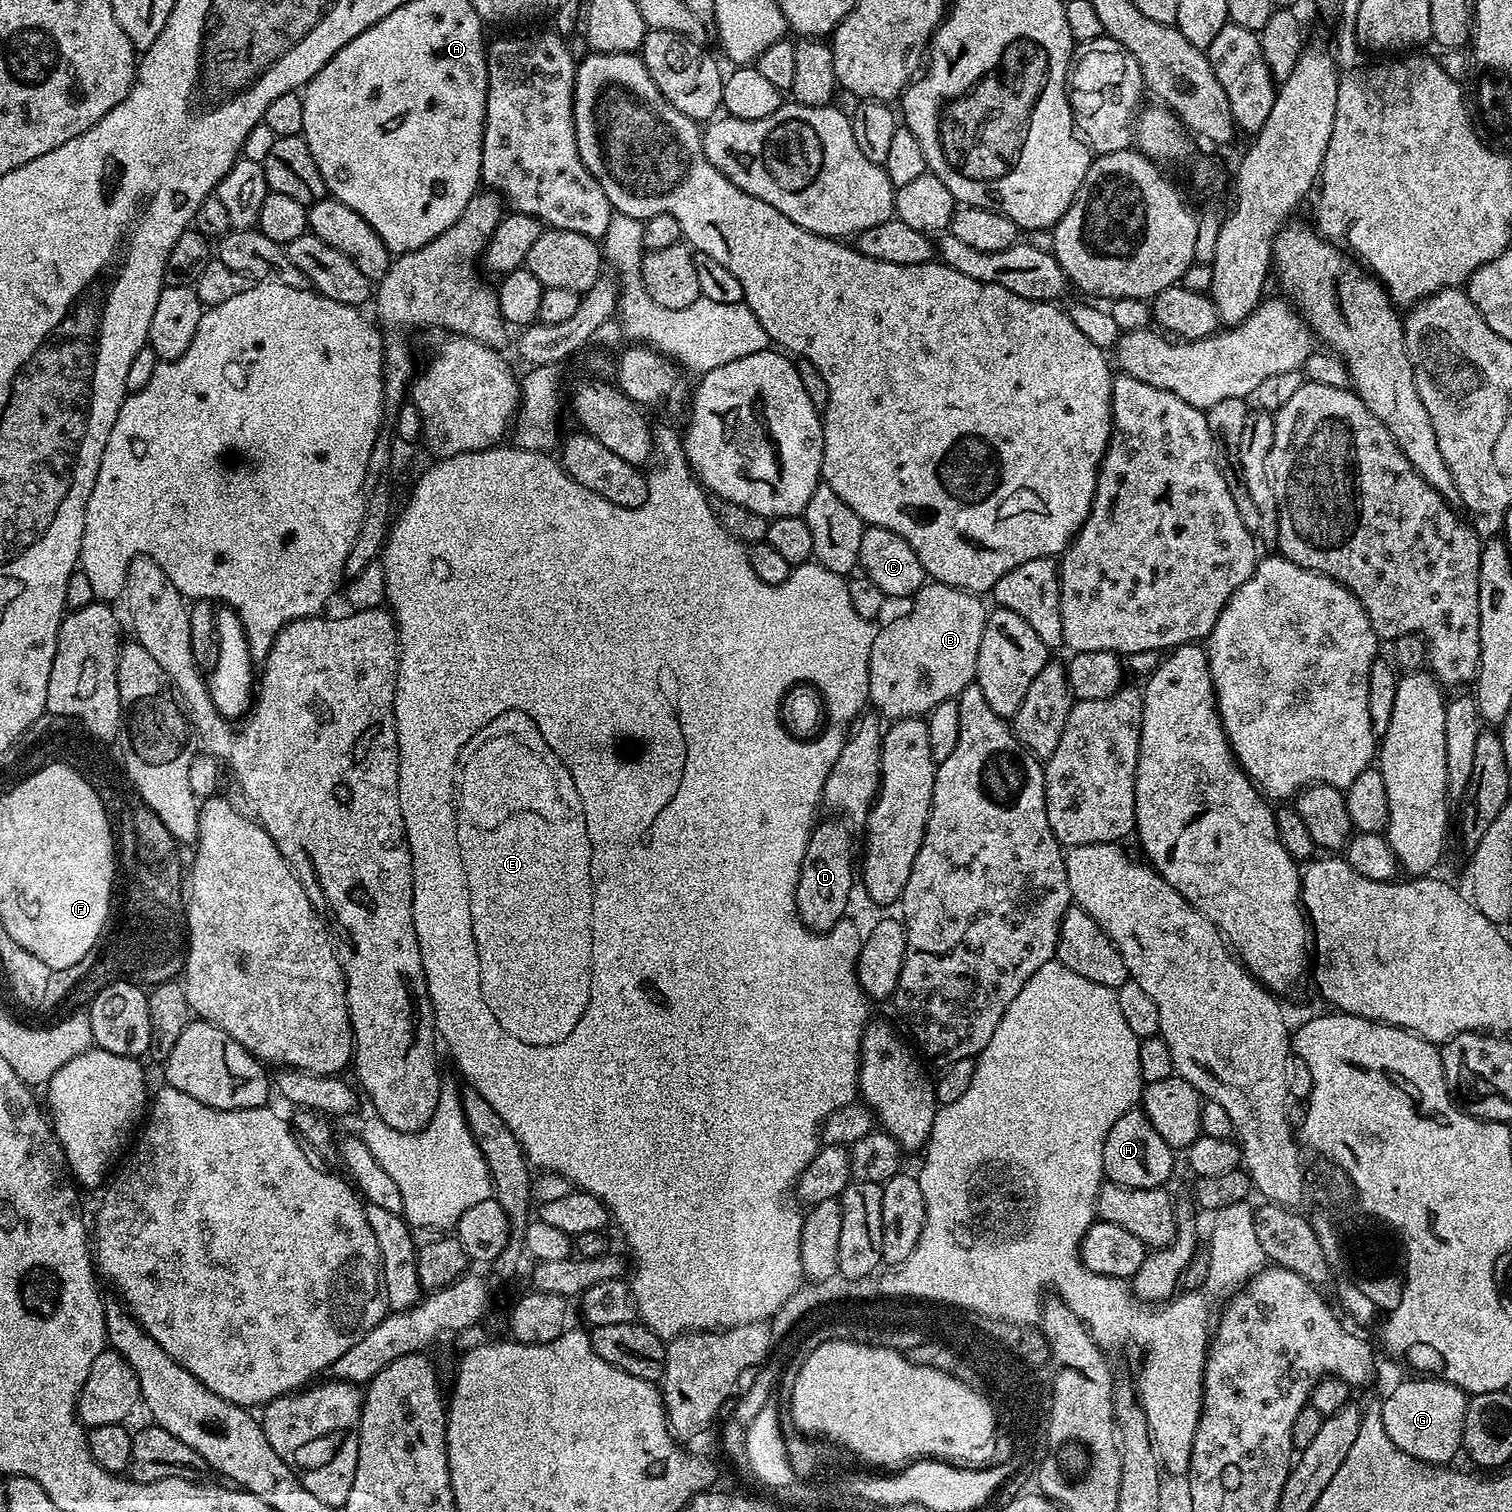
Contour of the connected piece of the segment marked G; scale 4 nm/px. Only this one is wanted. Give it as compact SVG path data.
M1416 1378L1420 1380L1404 1380L1379 1405L1382 1414L1382 1426L1386 1426L1386 1434L1390 1442L1407 1456L1413 1456L1421 1464L1429 1466L1448 1466L1456 1455L1461 1455L1464 1447L1464 1423L1469 1397L1461 1388L1445 1380L1435 1378Z

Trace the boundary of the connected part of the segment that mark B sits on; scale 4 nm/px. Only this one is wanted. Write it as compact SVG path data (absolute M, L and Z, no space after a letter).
M928 582L916 593L911 601L912 609L905 616L890 621L885 628L877 631L870 650L868 698L871 707L876 707L875 711L881 717L888 716L889 721L923 717L931 708L938 706L938 702L959 697L961 690L975 681L982 630L989 613L980 600L983 599L975 592L965 592L949 584Z

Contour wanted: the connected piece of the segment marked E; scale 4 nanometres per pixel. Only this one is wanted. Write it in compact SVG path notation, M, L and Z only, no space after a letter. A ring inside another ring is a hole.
M524 712L502 713L479 728L474 738L470 738L470 742L466 742L466 746L460 751L456 782L456 837L470 893L471 928L474 930L475 948L479 958L479 984L482 986L486 1006L489 1006L491 1014L504 1030L520 1036L522 1041L539 1045L549 1042L557 1044L561 1037L570 1034L572 1024L580 1015L580 1009L587 999L589 837L582 798L578 798L578 790L574 786L570 770L560 761L558 754L550 750L536 723Z

